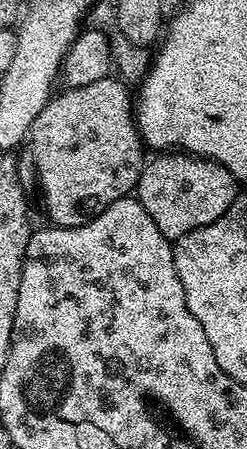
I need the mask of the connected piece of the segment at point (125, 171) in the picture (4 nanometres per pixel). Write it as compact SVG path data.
M109 74L102 78L101 81L93 82L88 86L78 86L77 88L69 88L59 94L53 95L48 104L42 110L42 114L38 114L38 118L34 118L32 123L32 131L30 133L30 147L36 165L38 166L38 192L44 195L44 208L48 211L48 216L53 225L58 228L73 228L74 226L82 226L91 217L102 214L111 204L118 202L123 196L129 195L135 189L136 183L140 180L140 172L144 169L146 163L146 149L140 139L140 129L136 127L136 118L134 115L134 96L130 91L129 85L123 79L117 78L115 75Z

